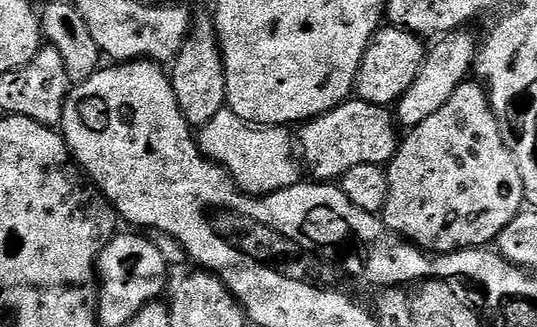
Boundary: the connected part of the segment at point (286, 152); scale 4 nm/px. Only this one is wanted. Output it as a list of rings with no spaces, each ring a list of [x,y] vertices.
[[[221,109],[203,127],[196,140],[203,152],[217,166],[224,166],[237,187],[253,197],[285,192],[298,181],[294,159],[294,141],[284,127],[261,127],[240,119],[231,109]]]

